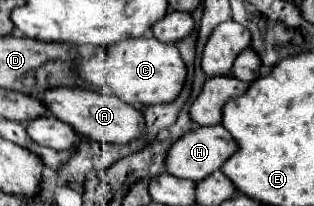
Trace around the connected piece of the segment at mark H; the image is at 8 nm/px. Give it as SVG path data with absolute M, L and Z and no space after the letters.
M221 124L195 128L171 146L171 150L167 154L167 172L177 178L189 178L189 180L201 182L211 172L219 170L225 164L225 160L229 160L229 156L233 156L237 150L239 150L239 146L237 146L235 138L229 132L225 132L225 128L221 128Z

